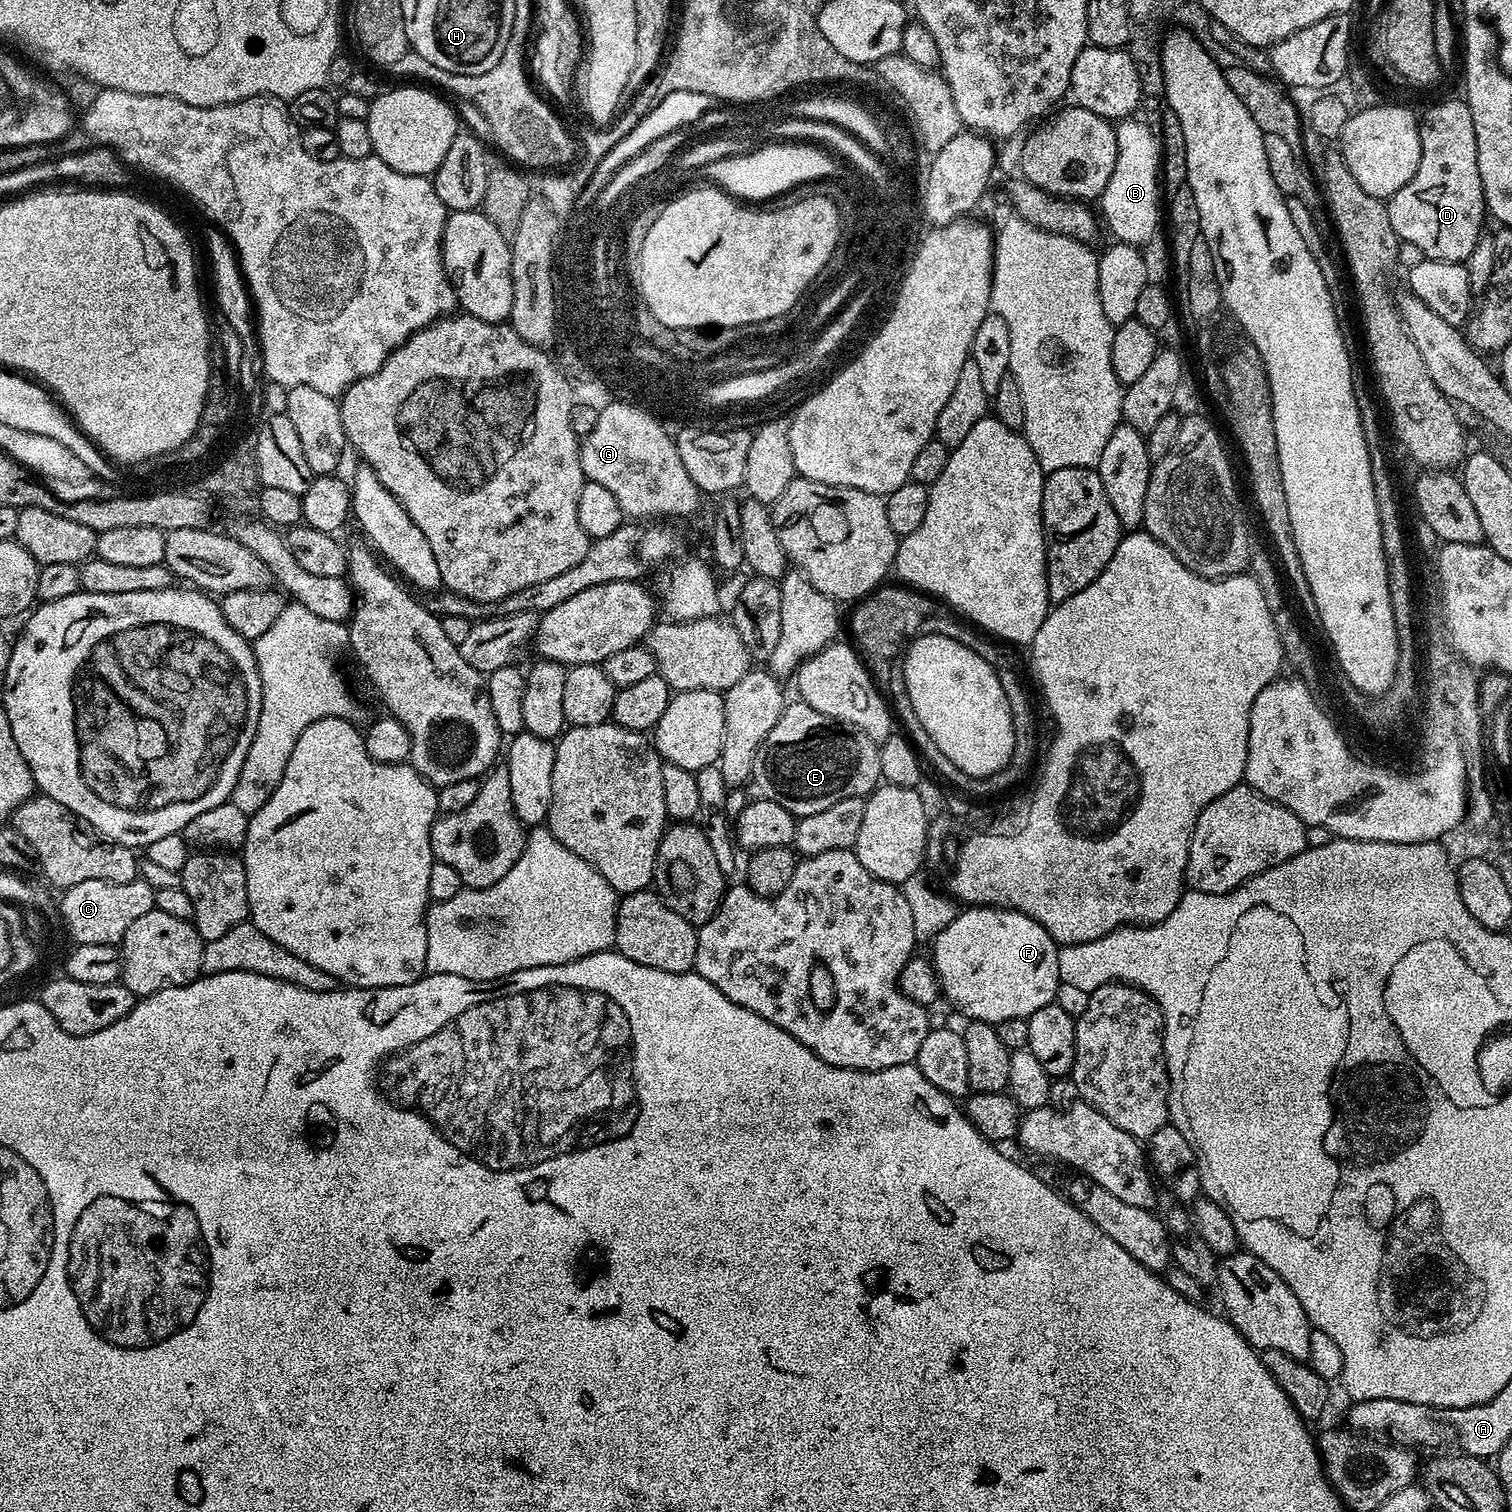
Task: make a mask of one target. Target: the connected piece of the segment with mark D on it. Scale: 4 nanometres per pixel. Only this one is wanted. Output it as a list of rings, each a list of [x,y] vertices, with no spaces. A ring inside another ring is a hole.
[[[1444,100],[1436,104],[1420,120],[1420,145],[1422,154],[1414,178],[1402,186],[1387,201],[1390,226],[1394,226],[1397,237],[1410,246],[1418,246],[1429,260],[1442,262],[1467,262],[1474,246],[1482,239],[1480,232],[1486,221],[1482,174],[1478,174],[1478,146],[1474,134],[1474,118],[1467,103],[1460,100]]]

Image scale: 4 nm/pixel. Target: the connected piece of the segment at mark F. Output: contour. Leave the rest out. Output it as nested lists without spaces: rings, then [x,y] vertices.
[[[968,906],[963,910],[957,911],[950,923],[936,933],[935,940],[931,941],[930,959],[932,965],[936,968],[936,976],[940,979],[940,990],[943,999],[949,1000],[952,1004],[957,1004],[962,1011],[968,1015],[969,1021],[981,1020],[990,1025],[998,1025],[1006,1022],[1006,1018],[1027,1018],[1034,1014],[1034,1010],[1042,1010],[1042,1006],[1053,1003],[1056,998],[1056,991],[1060,985],[1060,975],[1058,974],[1058,954],[1060,948],[1056,939],[1042,927],[1038,922],[1034,922],[1034,918],[1030,918],[1021,912],[1014,912],[1011,908],[994,908],[991,906]]]

